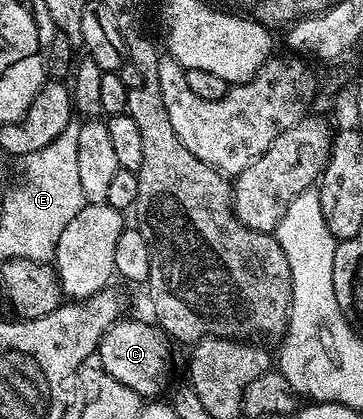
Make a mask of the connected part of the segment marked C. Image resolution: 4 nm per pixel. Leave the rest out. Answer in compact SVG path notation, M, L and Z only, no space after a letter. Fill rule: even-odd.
M128 317L113 323L111 329L107 329L107 333L102 337L95 354L101 359L101 371L108 378L127 385L127 389L135 389L135 393L153 401L169 383L171 340L160 327L149 323L140 323L139 320Z

